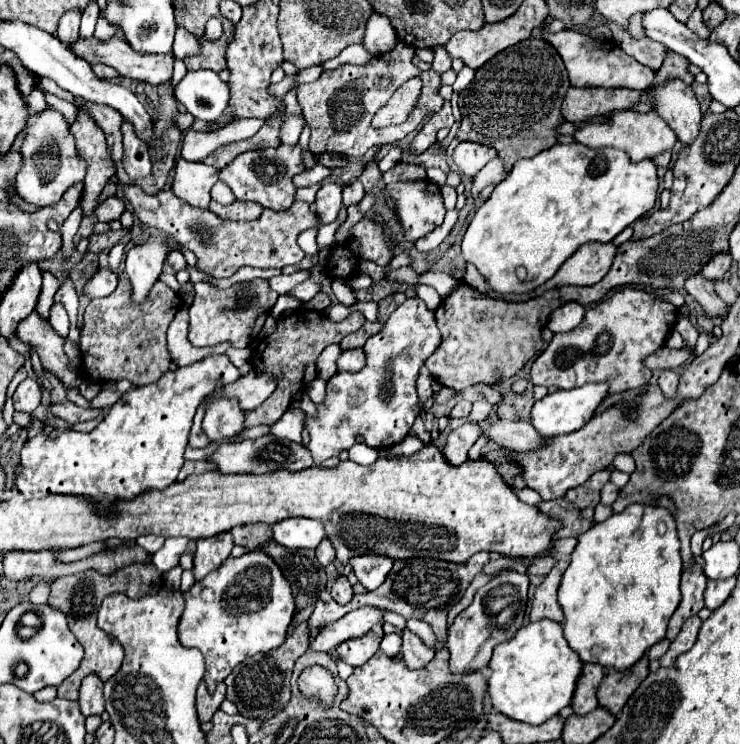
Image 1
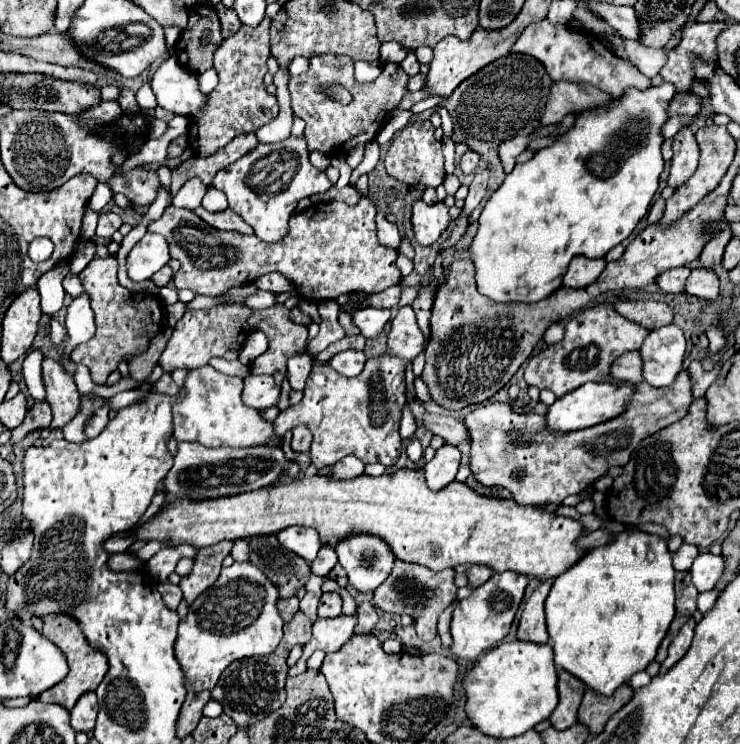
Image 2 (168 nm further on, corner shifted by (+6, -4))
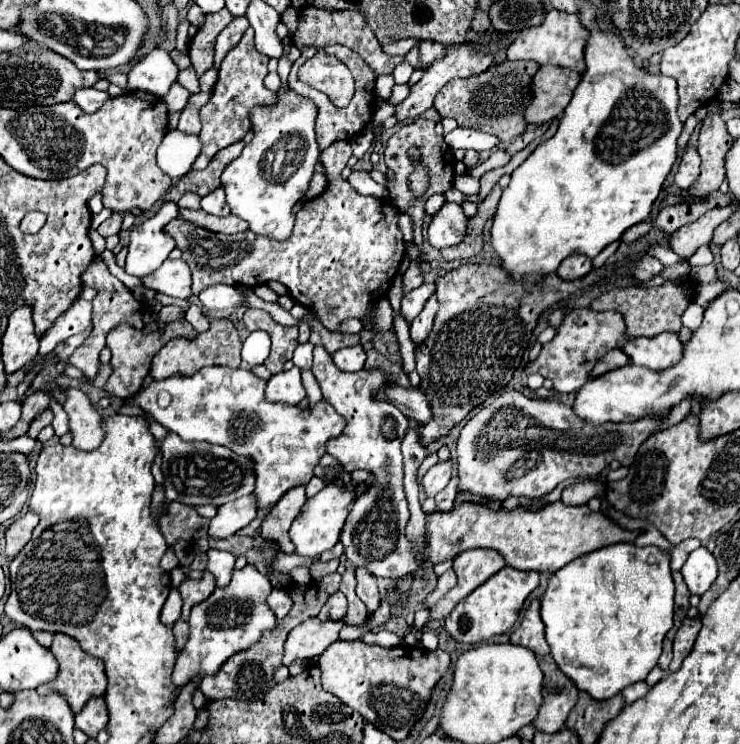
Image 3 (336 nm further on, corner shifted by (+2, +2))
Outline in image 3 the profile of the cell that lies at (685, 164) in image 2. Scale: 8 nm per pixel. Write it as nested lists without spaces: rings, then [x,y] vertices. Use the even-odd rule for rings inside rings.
[[[693,146],[685,148],[679,164],[679,172],[675,174],[675,184],[679,186],[679,190],[689,190],[693,186],[693,182],[699,176],[699,164],[701,164],[701,158],[697,150]]]

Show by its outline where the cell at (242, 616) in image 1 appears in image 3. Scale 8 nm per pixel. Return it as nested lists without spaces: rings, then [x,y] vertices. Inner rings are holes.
[[[245,566],[243,570],[233,572],[233,580],[227,588],[215,588],[215,592],[205,602],[197,604],[191,610],[191,618],[189,618],[189,630],[191,630],[189,642],[177,656],[171,682],[175,686],[185,684],[187,672],[189,672],[189,680],[195,674],[201,674],[201,676],[215,674],[227,658],[255,644],[265,630],[275,628],[277,618],[265,602],[271,590],[273,586],[269,584],[267,576],[257,572],[253,566]]]

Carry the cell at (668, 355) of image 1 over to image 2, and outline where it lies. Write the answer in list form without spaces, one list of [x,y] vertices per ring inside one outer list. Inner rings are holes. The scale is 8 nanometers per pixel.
[[[639,350],[633,352],[625,352],[621,356],[621,360],[615,360],[611,366],[611,372],[617,380],[621,382],[633,382],[639,384],[641,382],[641,354]]]

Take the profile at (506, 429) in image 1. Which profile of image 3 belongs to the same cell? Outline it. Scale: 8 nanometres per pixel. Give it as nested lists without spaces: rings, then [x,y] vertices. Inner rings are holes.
[[[393,384],[393,386],[387,386],[385,390],[379,390],[379,394],[375,394],[375,398],[389,400],[407,418],[413,418],[421,424],[425,424],[431,418],[431,408],[427,404],[425,394],[419,388],[401,388],[401,386]]]

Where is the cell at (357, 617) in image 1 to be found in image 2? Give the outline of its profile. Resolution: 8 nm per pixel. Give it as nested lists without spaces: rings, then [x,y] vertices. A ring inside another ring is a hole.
[[[337,616],[337,618],[319,618],[313,624],[313,638],[303,646],[305,662],[315,650],[337,652],[351,636],[357,624],[357,616]]]

